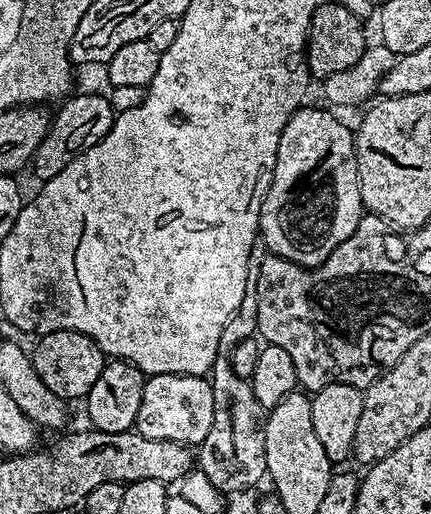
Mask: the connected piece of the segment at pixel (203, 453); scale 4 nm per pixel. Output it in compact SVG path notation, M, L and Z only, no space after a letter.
M264 243L251 246L251 254L247 262L247 290L243 290L243 302L239 302L239 310L231 314L227 326L223 326L223 334L219 334L219 350L213 363L211 373L211 398L215 398L215 412L212 424L203 443L197 450L198 469L207 475L220 492L231 496L233 492L241 492L257 485L266 477L266 430L265 417L267 410L262 407L259 398L255 398L255 390L250 381L239 378L231 366L231 354L243 338L251 338L257 332L259 318L259 262L267 255Z

